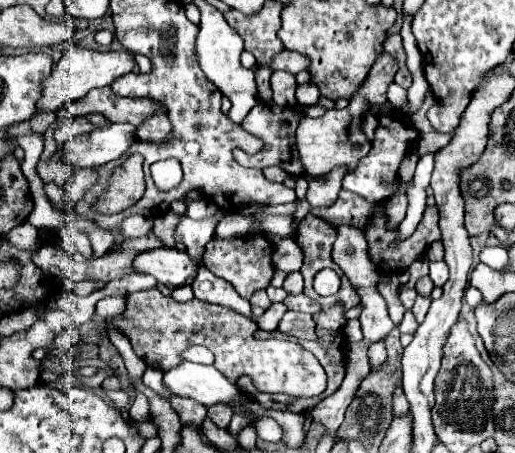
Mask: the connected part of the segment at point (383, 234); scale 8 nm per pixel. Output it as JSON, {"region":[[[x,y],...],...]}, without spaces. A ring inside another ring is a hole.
{"region":[[[436,206],[426,208],[424,218],[422,218],[422,222],[418,224],[416,232],[414,232],[408,240],[404,240],[404,242],[396,242],[398,232],[396,232],[396,230],[390,232],[390,230],[386,228],[386,214],[384,214],[384,208],[380,208],[378,216],[376,216],[376,218],[372,220],[372,224],[364,230],[366,240],[368,240],[368,246],[370,246],[370,258],[372,258],[372,262],[378,264],[382,270],[406,270],[414,260],[422,258],[422,254],[428,250],[428,246],[430,246],[432,242],[440,240],[438,220],[440,220],[440,216],[438,216],[438,208],[436,208]],[[386,262],[392,262],[392,264],[386,264]]]}

